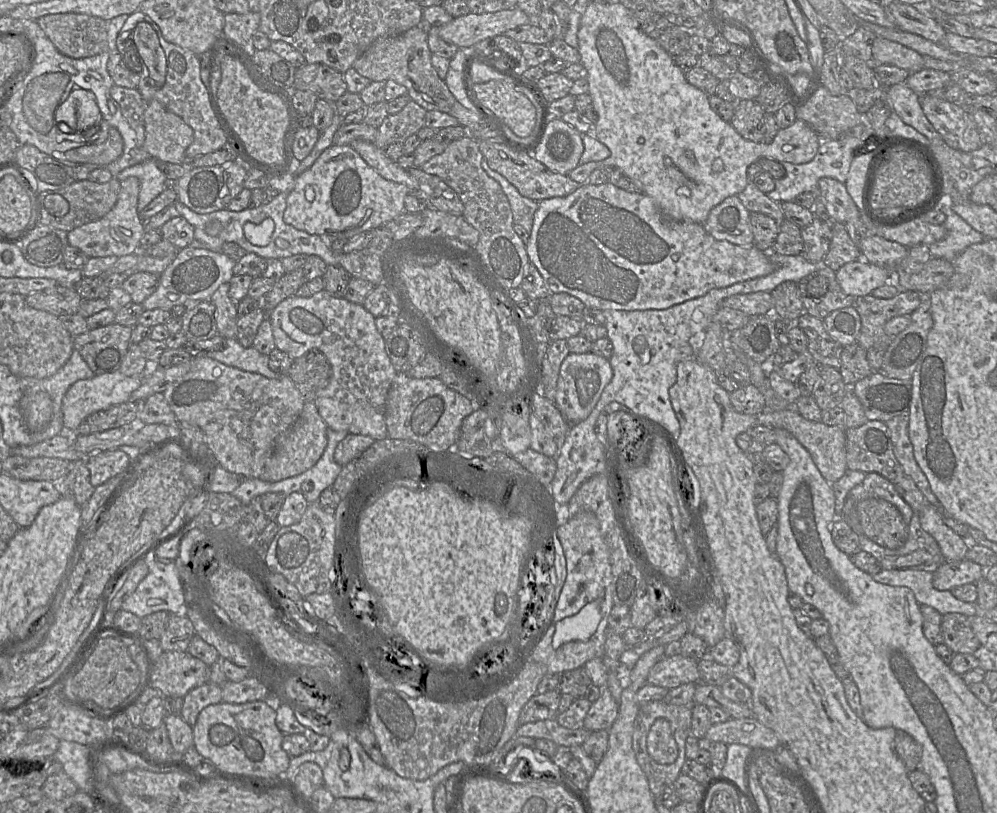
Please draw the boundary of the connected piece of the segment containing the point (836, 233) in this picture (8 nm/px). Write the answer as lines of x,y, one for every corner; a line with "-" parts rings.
831,222
832,239
829,250
823,259
823,264
834,271
837,271
843,265
860,259
861,251
851,240
845,224

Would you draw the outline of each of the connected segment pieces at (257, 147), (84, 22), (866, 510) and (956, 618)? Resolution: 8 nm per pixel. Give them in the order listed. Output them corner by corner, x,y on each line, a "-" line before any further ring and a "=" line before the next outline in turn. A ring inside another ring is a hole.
223,58
220,61
220,71
221,80
215,97
236,141
234,143
239,150
239,161
245,163
245,154
268,168
281,168
285,161
285,140
290,121
284,102
279,96
260,89
234,58
=
57,13
36,20
62,54
81,59
109,51
107,21
78,13
=
872,497
858,502
856,509
862,530
870,540
889,549
905,544
908,524
894,504
=
960,613
942,616
943,643
954,653
973,654
981,643
971,628
970,617

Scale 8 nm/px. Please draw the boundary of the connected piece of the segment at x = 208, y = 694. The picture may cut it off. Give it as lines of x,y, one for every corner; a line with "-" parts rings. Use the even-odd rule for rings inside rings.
206,682
184,696
181,717
193,727
205,707
222,702
222,687
213,682

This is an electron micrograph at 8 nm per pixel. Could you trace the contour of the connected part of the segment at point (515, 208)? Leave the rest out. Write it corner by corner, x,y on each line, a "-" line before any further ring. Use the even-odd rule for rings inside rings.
484,156
481,166
483,170
501,186
502,191
509,201
514,224
522,226
530,234
539,202
522,196
505,177
488,166

